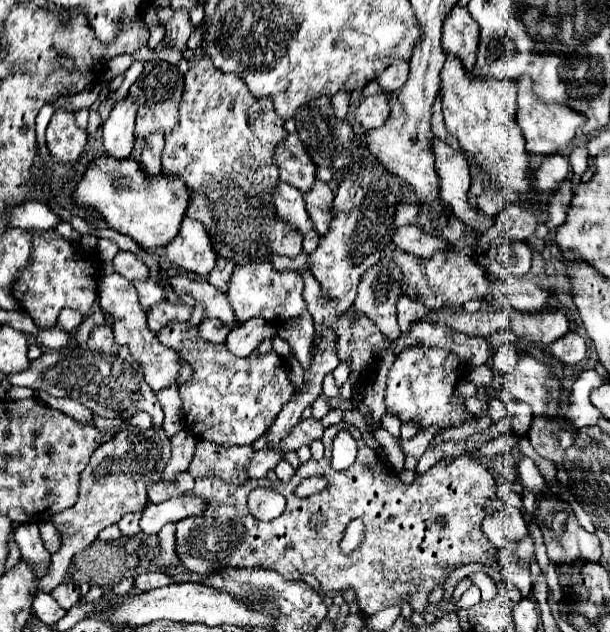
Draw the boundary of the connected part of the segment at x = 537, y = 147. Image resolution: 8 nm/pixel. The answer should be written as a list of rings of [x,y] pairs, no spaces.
[[[538,103],[518,113],[528,153],[552,155],[566,147],[576,129],[586,123],[584,115],[562,103]]]

